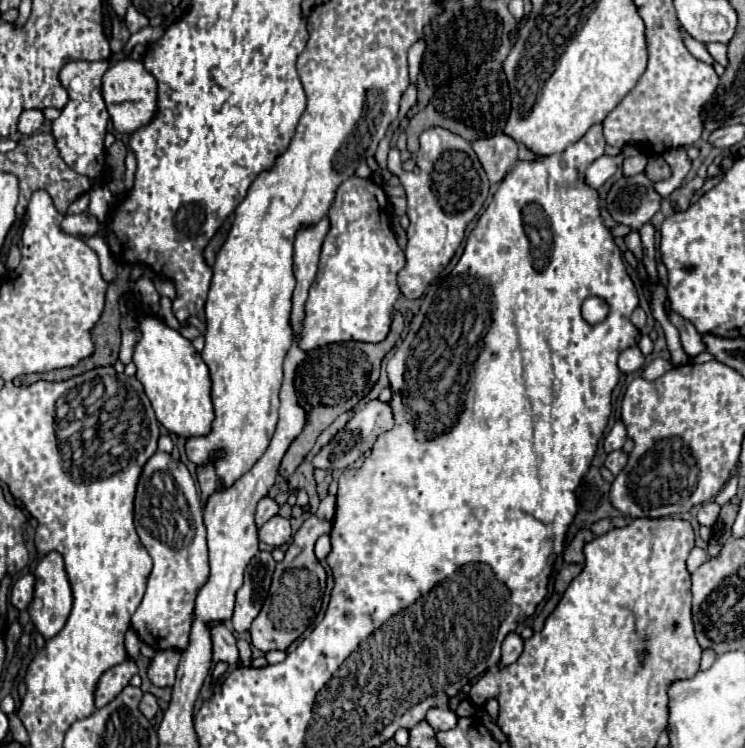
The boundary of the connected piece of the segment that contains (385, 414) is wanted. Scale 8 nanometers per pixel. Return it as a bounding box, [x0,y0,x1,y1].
[312,398,394,470]

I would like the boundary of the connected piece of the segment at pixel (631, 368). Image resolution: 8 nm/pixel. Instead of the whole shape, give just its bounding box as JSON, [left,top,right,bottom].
[618,346,644,374]

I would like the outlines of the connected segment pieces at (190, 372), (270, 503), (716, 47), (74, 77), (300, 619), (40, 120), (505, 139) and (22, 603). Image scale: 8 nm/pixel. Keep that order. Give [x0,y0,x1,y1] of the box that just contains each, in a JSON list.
[[134,316,214,436],[256,496,278,528],[706,42,728,68],[52,60,108,184],[250,516,330,654],[18,110,44,136],[472,132,518,184],[10,574,36,610]]

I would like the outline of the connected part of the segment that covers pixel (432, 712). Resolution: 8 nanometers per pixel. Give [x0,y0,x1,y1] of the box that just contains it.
[426,708,458,732]

